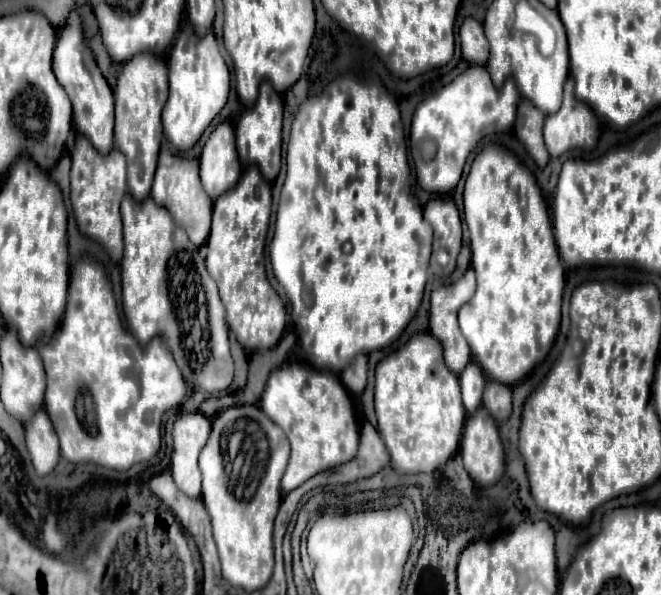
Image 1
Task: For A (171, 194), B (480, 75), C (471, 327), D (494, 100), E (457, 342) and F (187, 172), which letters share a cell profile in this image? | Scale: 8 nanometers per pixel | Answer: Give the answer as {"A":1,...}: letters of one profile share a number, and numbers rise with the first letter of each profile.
{"A":1,"B":2,"C":3,"D":2,"E":4,"F":1}

